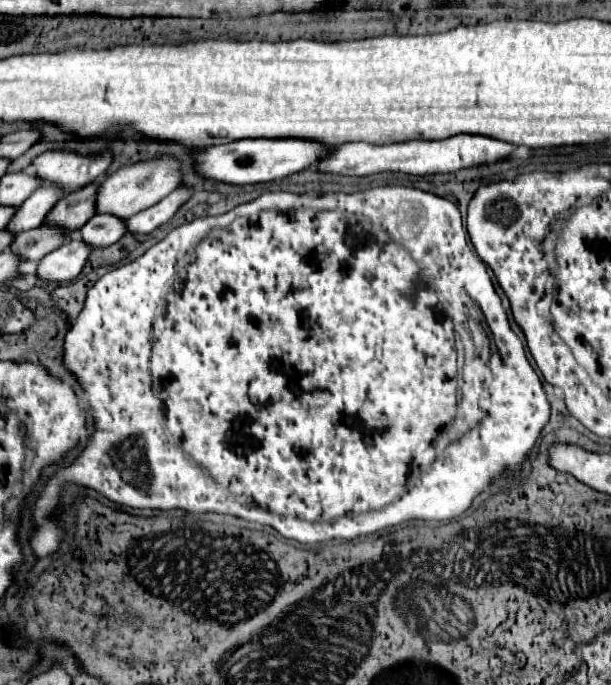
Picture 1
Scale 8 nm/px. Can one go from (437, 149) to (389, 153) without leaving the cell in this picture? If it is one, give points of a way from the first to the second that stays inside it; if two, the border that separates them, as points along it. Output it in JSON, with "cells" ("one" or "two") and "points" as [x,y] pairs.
{"cells":"one","points":[[413,149]]}

